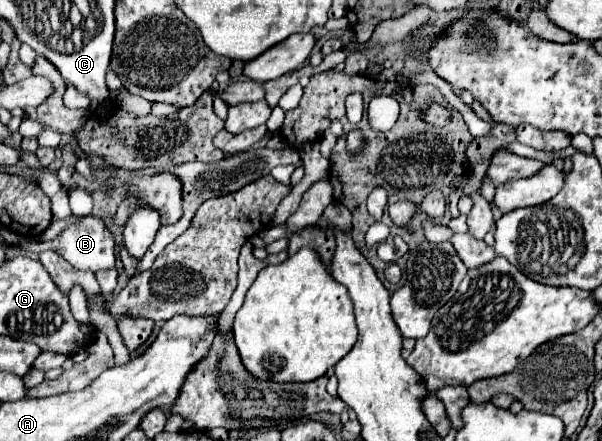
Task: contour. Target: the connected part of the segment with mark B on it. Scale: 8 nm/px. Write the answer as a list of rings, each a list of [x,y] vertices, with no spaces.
[[[86,215],[82,217],[78,223],[68,225],[62,233],[58,233],[52,241],[48,242],[33,242],[28,236],[25,236],[17,245],[25,251],[40,253],[45,250],[54,251],[58,255],[62,255],[72,267],[82,269],[82,271],[102,271],[102,269],[110,269],[114,267],[114,237],[108,231],[106,223],[96,217],[96,215]]]

